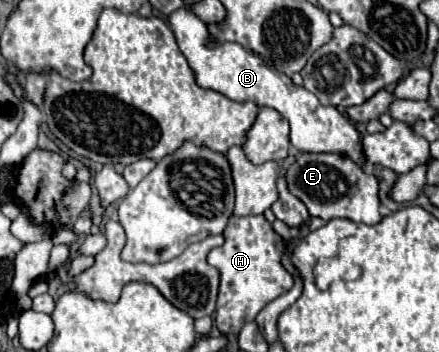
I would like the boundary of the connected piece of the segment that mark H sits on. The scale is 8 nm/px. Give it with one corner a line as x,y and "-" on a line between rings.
263,214
259,216
231,216
223,230
225,242
207,254
207,262
219,270
221,286
215,312
215,324
221,334
239,334
247,322
277,296
293,288
293,276
281,264
283,238
271,228

